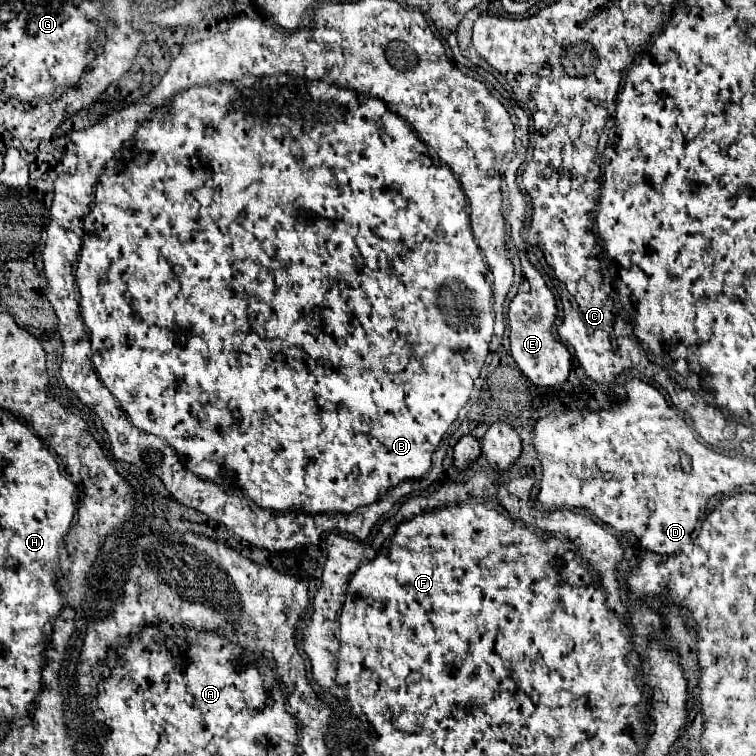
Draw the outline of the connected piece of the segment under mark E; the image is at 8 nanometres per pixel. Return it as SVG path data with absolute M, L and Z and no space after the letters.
M510 192L510 224L512 224L512 234L514 234L514 244L520 252L520 260L522 260L522 286L518 288L518 294L514 296L514 300L510 302L508 308L508 330L510 330L510 352L516 360L516 364L520 366L520 370L536 384L536 386L556 386L560 382L564 382L568 378L570 372L570 352L566 350L564 344L560 344L556 340L556 336L552 334L552 326L556 322L558 310L556 310L556 300L554 294L550 292L550 288L546 286L544 278L540 276L540 272L528 262L526 258L526 244L520 236L520 228L522 228L522 220L526 214L526 200L520 192Z

